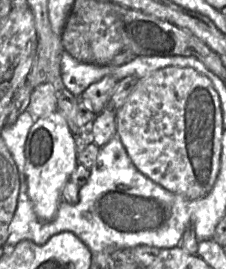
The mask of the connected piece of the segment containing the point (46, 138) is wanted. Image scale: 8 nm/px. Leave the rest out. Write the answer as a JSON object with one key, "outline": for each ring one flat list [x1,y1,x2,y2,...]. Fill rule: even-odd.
{"outline":[[59,110,35,120,25,144,25,175,29,198,42,221,51,221,55,217,63,201,63,187,78,166,77,155,75,135]]}

